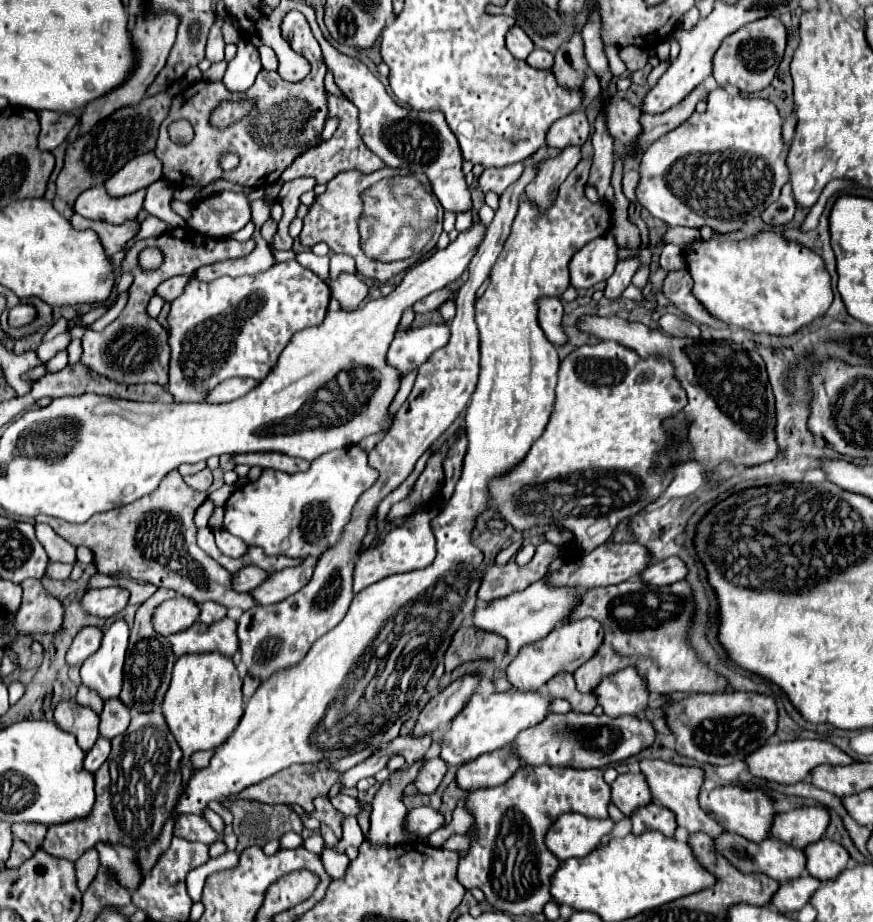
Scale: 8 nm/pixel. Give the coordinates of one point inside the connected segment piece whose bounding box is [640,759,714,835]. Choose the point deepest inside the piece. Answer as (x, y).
(676, 787)

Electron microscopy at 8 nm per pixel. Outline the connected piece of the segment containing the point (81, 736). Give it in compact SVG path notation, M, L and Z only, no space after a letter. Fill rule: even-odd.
M74 699L58 703L58 707L54 711L54 721L60 729L76 735L76 739L84 751L90 751L100 735L98 733L100 717L90 707L78 705Z

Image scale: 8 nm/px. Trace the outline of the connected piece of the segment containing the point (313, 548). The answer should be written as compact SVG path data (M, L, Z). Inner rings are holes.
M346 447L330 451L328 455L322 455L320 459L312 461L310 471L304 473L284 473L274 469L264 469L258 481L252 481L232 493L232 497L226 503L226 515L224 515L224 529L236 537L242 537L248 545L264 549L266 555L290 555L290 557L318 557L326 551L326 547L332 547L336 539L340 539L340 531L352 517L352 509L358 501L358 497L372 487L376 481L376 471L368 467L368 455L358 447ZM314 505L320 505L326 511L326 525L324 531L318 535L316 531L308 531L302 527L302 519L306 517L306 511L310 511Z

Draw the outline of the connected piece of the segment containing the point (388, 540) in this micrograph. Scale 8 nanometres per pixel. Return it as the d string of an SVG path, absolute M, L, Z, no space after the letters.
M437 507L420 508L412 515L406 517L406 521L400 527L394 527L386 533L384 541L376 547L368 547L360 553L356 569L354 569L354 593L360 593L368 585L396 573L406 573L414 569L428 567L436 557L436 537L430 529L430 520L439 513Z

